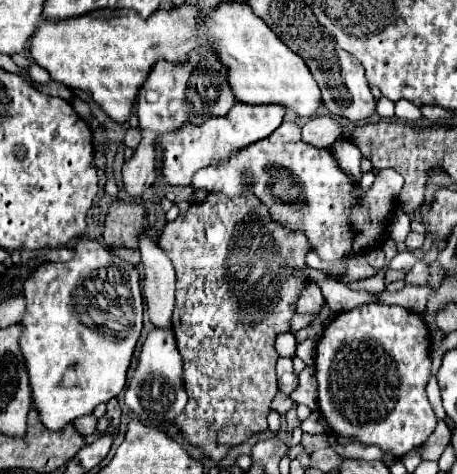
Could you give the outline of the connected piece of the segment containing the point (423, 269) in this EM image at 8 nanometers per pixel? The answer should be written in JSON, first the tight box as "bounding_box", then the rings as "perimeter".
{"bounding_box":[405,261,431,285],"perimeter":[[[419,261],[407,275],[405,275],[405,283],[407,285],[429,285],[429,273],[431,273],[431,265],[425,265],[423,261]]]}

